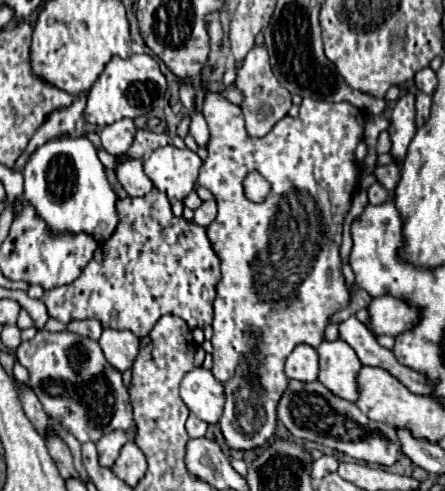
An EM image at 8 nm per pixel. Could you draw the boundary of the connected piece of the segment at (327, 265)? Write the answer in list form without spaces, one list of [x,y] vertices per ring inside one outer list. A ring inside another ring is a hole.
[[[207,92],[205,94],[205,102],[203,102],[203,116],[209,124],[209,146],[207,146],[207,160],[201,166],[197,184],[205,186],[207,190],[213,192],[215,200],[217,200],[217,208],[219,214],[213,220],[213,224],[209,224],[207,232],[209,232],[209,240],[213,244],[213,250],[217,252],[219,260],[221,260],[221,280],[217,284],[217,296],[215,296],[215,316],[213,316],[213,368],[211,372],[215,374],[215,378],[225,386],[225,408],[223,408],[223,416],[219,420],[221,432],[227,440],[227,444],[235,450],[247,450],[247,448],[257,448],[263,442],[267,442],[271,438],[271,434],[275,432],[275,424],[277,424],[277,402],[283,396],[289,378],[285,376],[283,368],[285,368],[285,360],[289,356],[289,352],[297,346],[297,344],[311,344],[317,348],[317,344],[321,344],[323,340],[323,330],[327,326],[327,320],[331,314],[335,314],[341,308],[347,308],[349,304],[349,292],[345,286],[345,278],[341,274],[341,256],[339,256],[339,246],[341,246],[341,234],[343,234],[343,222],[345,216],[351,208],[351,196],[353,190],[357,188],[357,176],[359,176],[359,168],[357,168],[357,160],[355,160],[355,148],[357,144],[363,140],[363,112],[347,102],[339,102],[339,104],[331,104],[331,102],[317,102],[317,100],[303,100],[301,110],[299,110],[299,118],[291,118],[285,116],[283,120],[279,120],[273,130],[263,136],[263,138],[251,138],[245,130],[243,124],[243,114],[239,110],[239,106],[233,106],[227,98],[223,98],[221,94],[213,94]],[[257,170],[269,184],[271,184],[271,194],[267,196],[267,200],[263,204],[255,204],[249,202],[243,194],[243,180],[249,172]]]

